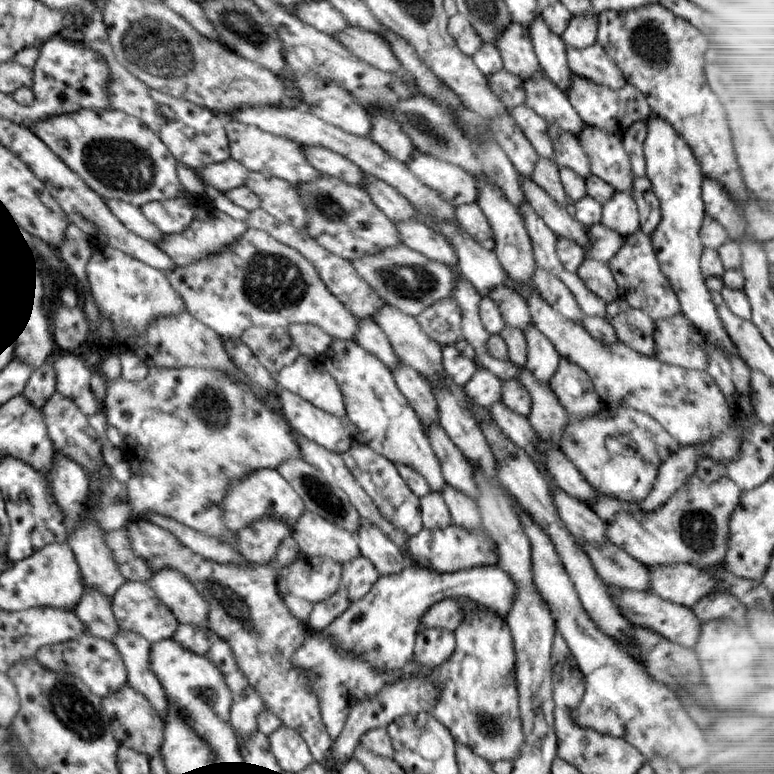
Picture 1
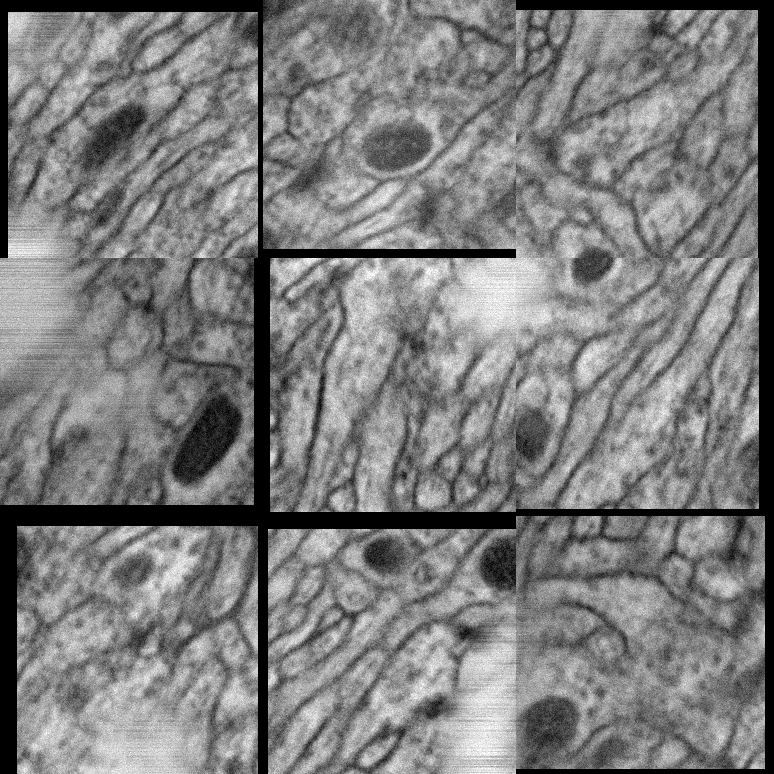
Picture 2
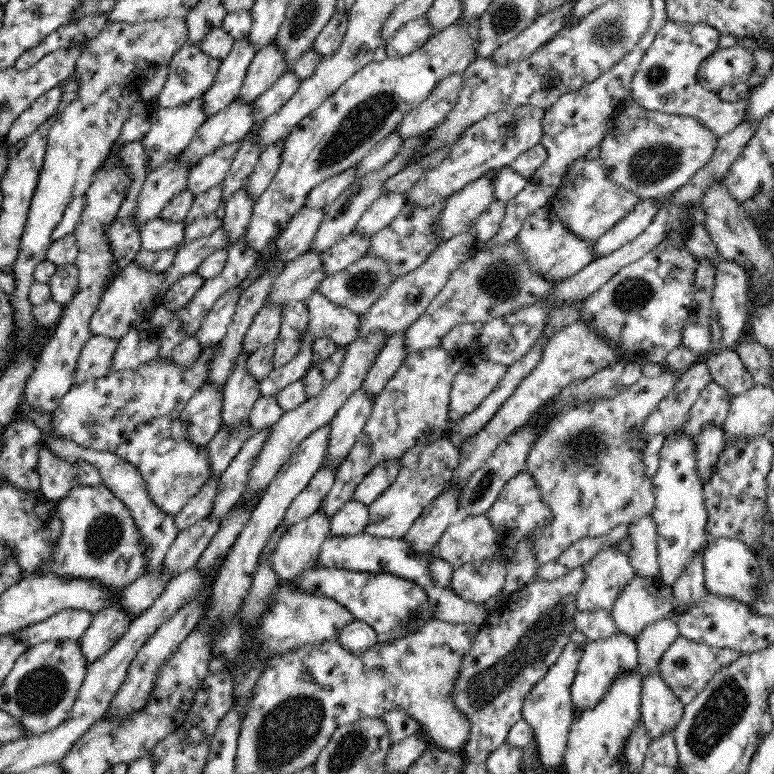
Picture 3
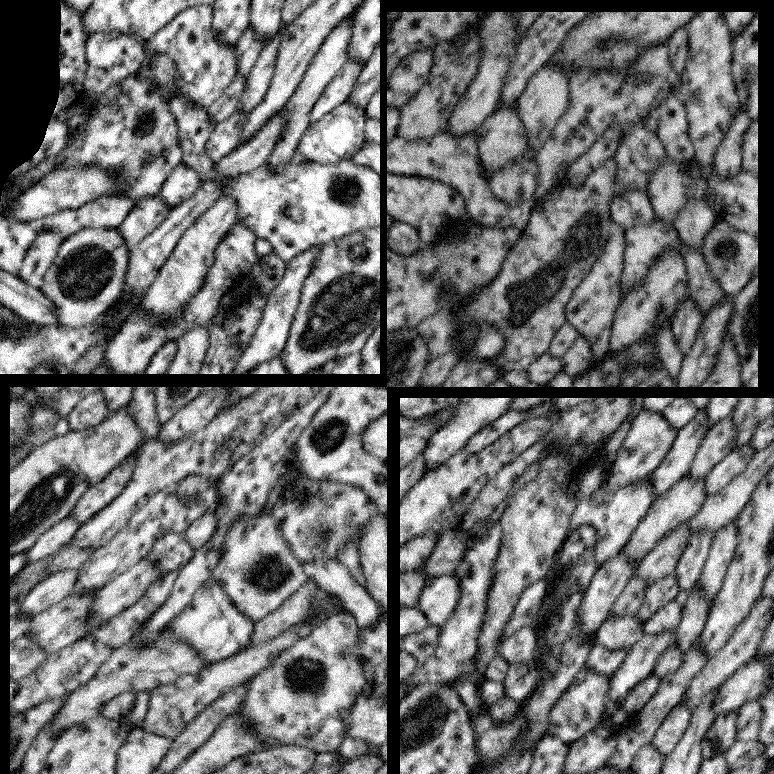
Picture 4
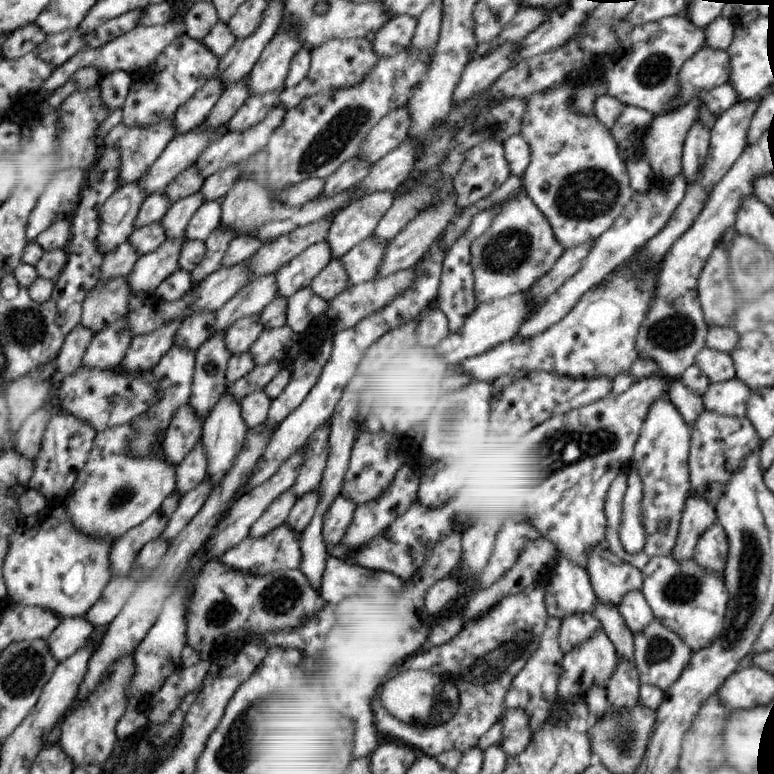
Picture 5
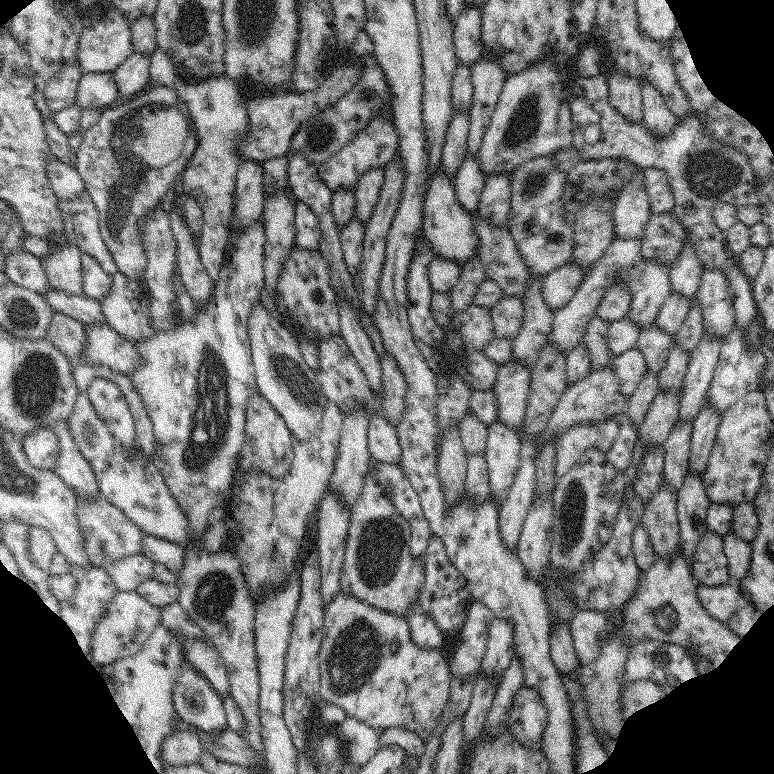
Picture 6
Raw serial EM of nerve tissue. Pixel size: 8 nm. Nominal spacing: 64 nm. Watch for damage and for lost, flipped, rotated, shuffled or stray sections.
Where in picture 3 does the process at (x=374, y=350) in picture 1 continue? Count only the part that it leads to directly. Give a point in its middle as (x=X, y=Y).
(x=389, y=361)

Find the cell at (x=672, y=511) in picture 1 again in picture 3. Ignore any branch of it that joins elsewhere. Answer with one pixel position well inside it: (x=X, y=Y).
(x=100, y=540)

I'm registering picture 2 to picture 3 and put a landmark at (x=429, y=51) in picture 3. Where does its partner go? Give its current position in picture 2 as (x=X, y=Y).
(x=176, y=65)

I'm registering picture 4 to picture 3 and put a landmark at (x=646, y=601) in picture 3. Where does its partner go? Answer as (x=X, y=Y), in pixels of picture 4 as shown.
(x=685, y=190)

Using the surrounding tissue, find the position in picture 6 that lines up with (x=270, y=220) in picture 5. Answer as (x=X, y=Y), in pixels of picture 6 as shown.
(x=570, y=415)

